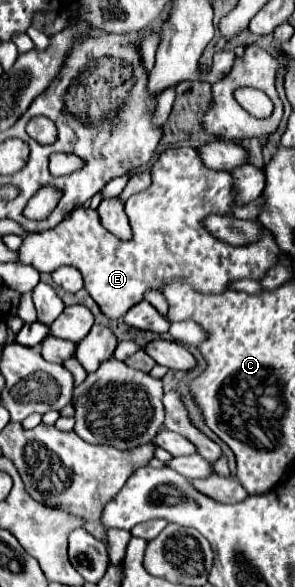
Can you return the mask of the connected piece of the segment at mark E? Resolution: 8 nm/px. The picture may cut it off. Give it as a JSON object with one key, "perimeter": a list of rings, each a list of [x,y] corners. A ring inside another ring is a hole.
{"perimeter":[[[167,148],[151,168],[151,186],[125,202],[125,214],[133,228],[131,242],[111,238],[111,232],[101,226],[97,210],[75,208],[57,228],[27,234],[17,250],[19,262],[31,264],[35,270],[47,274],[63,264],[79,268],[85,290],[99,304],[101,312],[113,320],[141,302],[147,290],[155,290],[173,278],[185,278],[203,294],[219,294],[233,280],[261,280],[277,264],[279,256],[279,246],[269,230],[263,230],[263,238],[257,244],[235,248],[219,242],[201,226],[201,220],[209,214],[233,214],[237,218],[257,220],[261,212],[261,198],[243,208],[233,208],[231,204],[233,188],[229,172],[205,168],[195,148]]]}

